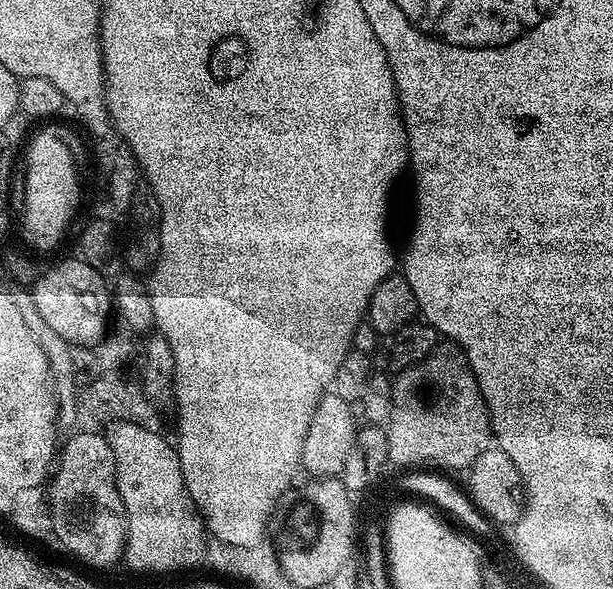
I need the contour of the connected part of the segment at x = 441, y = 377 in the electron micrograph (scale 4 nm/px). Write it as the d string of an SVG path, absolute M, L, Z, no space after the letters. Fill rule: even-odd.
M448 342L439 343L429 356L417 362L422 365L421 371L401 377L401 383L398 383L397 413L390 429L390 452L393 452L394 460L401 461L401 464L435 465L450 474L461 473L492 446L490 415L480 394L480 386L474 387L466 370L465 358L456 346Z

